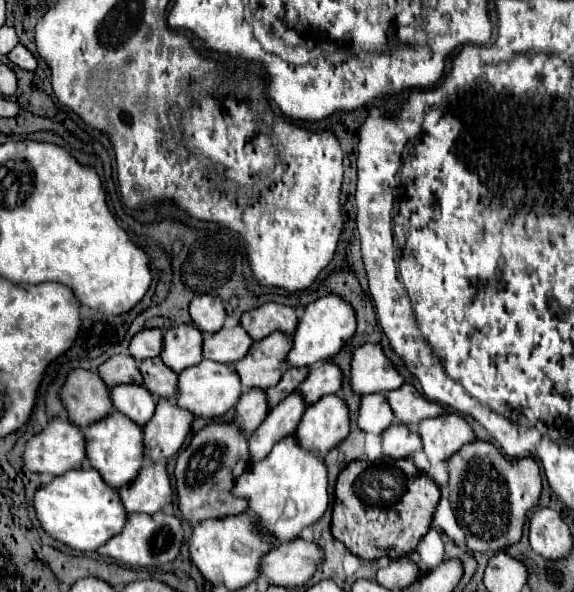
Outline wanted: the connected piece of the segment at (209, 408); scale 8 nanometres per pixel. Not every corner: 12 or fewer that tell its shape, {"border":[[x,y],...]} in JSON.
{"border":[[202,361],[178,373],[176,405],[200,419],[234,407],[232,365]]}

